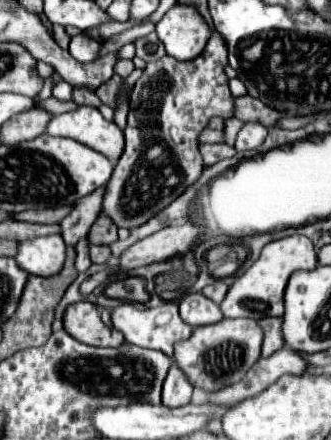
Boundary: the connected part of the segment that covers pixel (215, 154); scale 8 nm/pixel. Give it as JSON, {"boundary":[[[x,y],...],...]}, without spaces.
{"boundary":[[[202,144],[200,152],[202,152],[202,158],[204,158],[206,166],[212,166],[218,160],[232,158],[236,154],[236,150],[232,146],[228,146],[228,144]]]}

